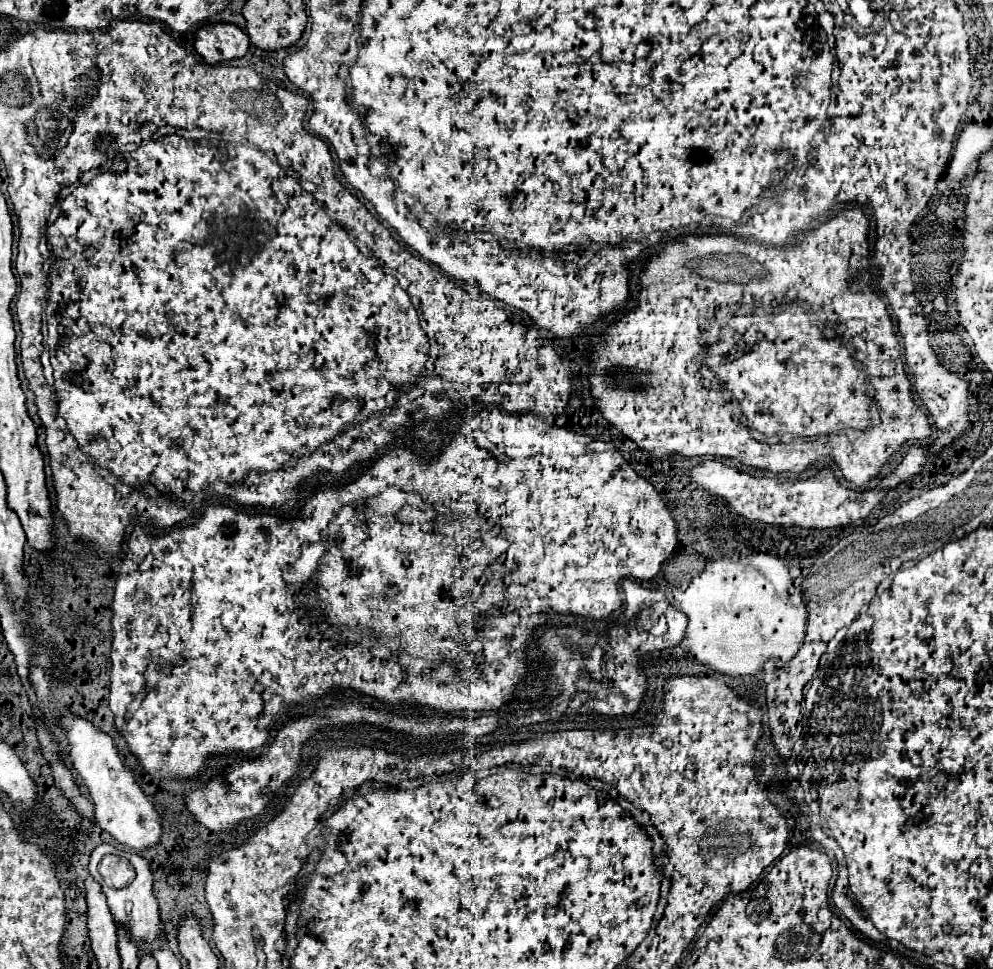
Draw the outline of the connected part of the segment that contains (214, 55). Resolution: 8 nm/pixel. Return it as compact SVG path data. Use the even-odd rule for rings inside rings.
M207 23L195 33L195 51L205 63L221 63L243 57L249 49L249 35L233 23Z

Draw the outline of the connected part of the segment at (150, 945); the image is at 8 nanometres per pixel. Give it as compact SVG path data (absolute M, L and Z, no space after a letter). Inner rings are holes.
M99 843L99 845L93 849L93 853L91 853L89 873L93 875L93 879L95 879L97 883L101 883L103 893L105 893L105 897L107 897L107 903L109 903L109 909L111 909L111 913L113 913L115 921L119 921L119 923L123 923L125 927L129 927L131 935L133 935L133 937L135 937L135 941L137 941L137 947L139 947L139 949L147 949L149 953L151 953L153 949L161 947L161 945L159 945L159 941L157 941L157 935L159 935L159 931L161 931L163 923L161 923L161 919L159 919L159 905L157 905L155 895L153 895L153 871L151 871L149 861L147 861L143 855L139 855L139 853L123 851L123 849L115 847L115 845L109 845L109 843ZM105 853L115 853L115 855L121 855L121 857L125 857L125 859L129 859L129 861L133 863L133 867L135 867L135 871L137 871L137 877L135 877L135 879L133 879L127 887L123 887L123 889L115 889L115 887L105 885L105 883L103 883L103 879L99 879L97 865L99 865L101 857L103 857Z

